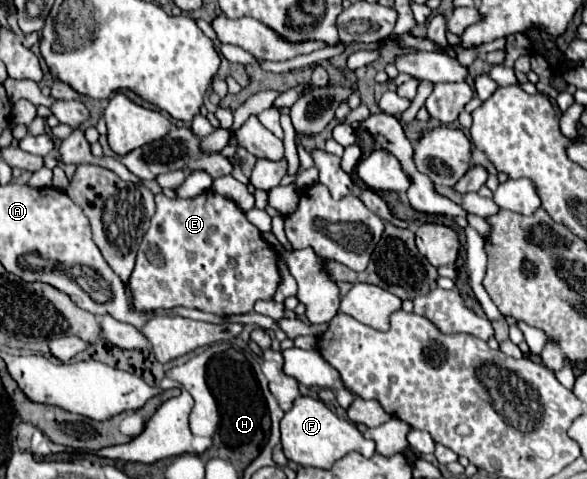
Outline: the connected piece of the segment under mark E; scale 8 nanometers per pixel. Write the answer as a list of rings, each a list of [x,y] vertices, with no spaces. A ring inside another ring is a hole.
[[[207,190],[195,198],[167,198],[165,194],[155,196],[157,212],[151,218],[151,226],[139,246],[137,264],[129,278],[129,288],[135,296],[137,310],[169,310],[177,306],[199,308],[219,316],[247,314],[253,310],[257,300],[271,300],[281,282],[279,256],[263,240],[259,228],[255,228],[245,212],[229,198]]]

